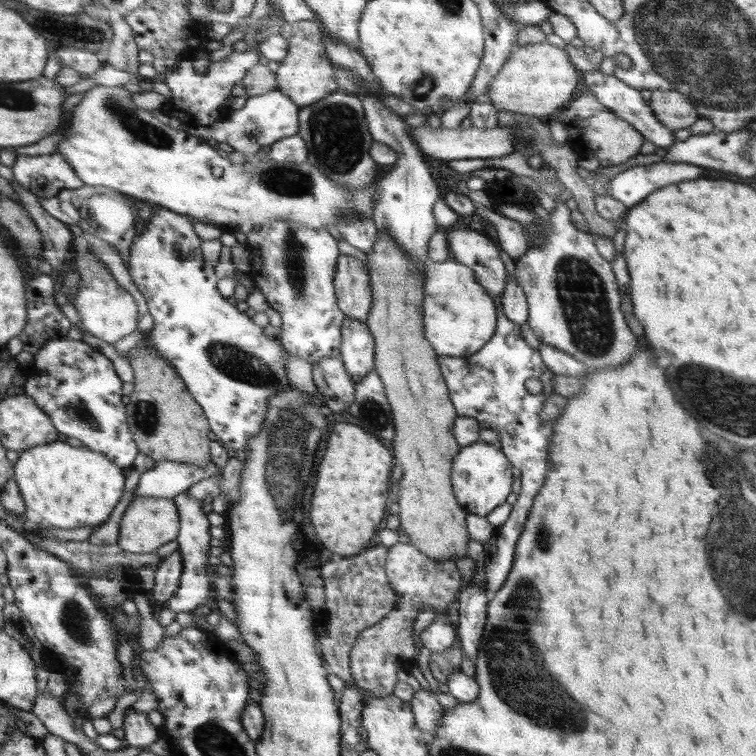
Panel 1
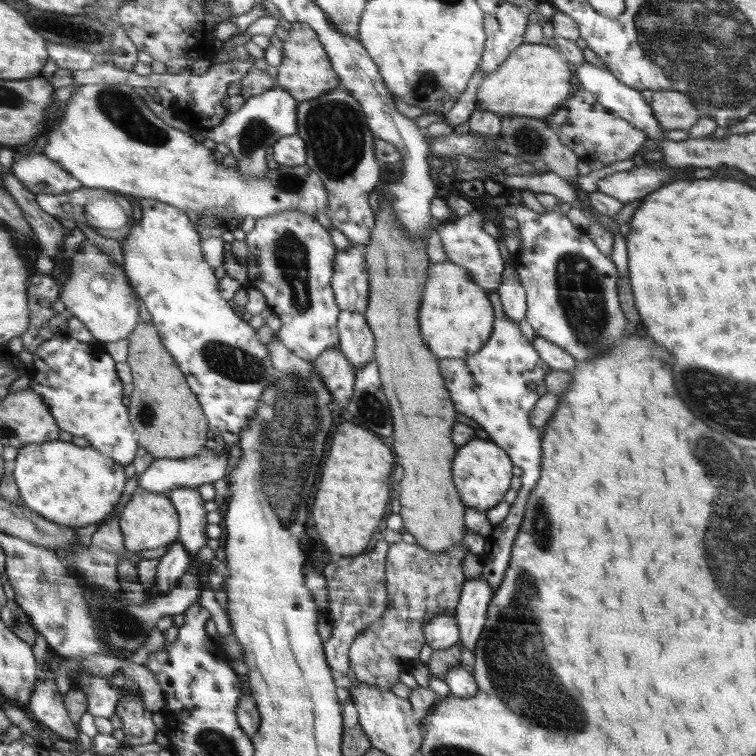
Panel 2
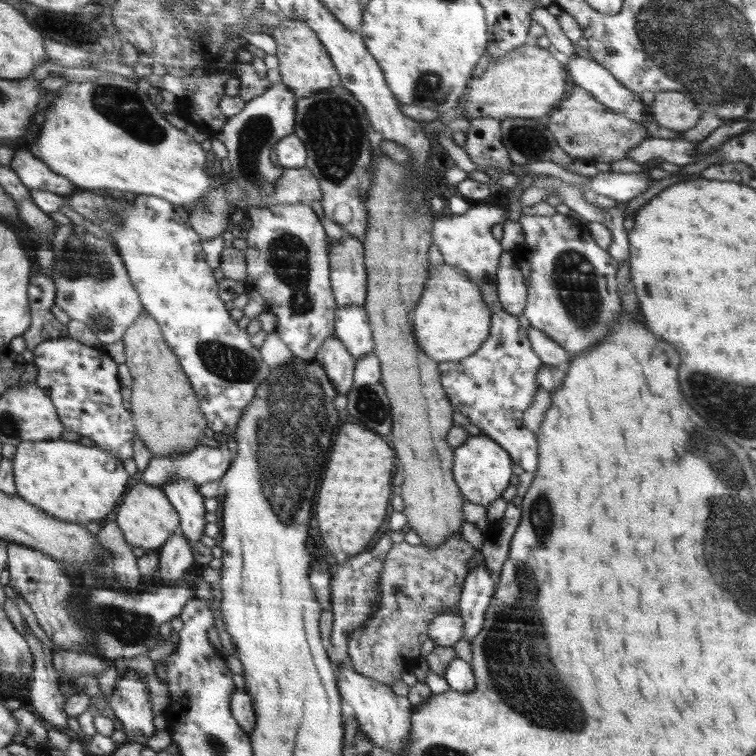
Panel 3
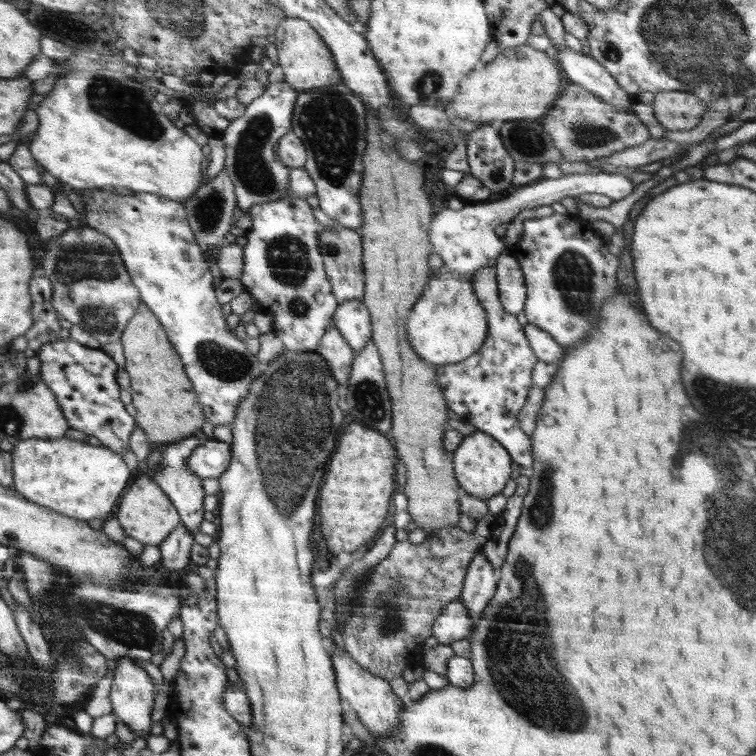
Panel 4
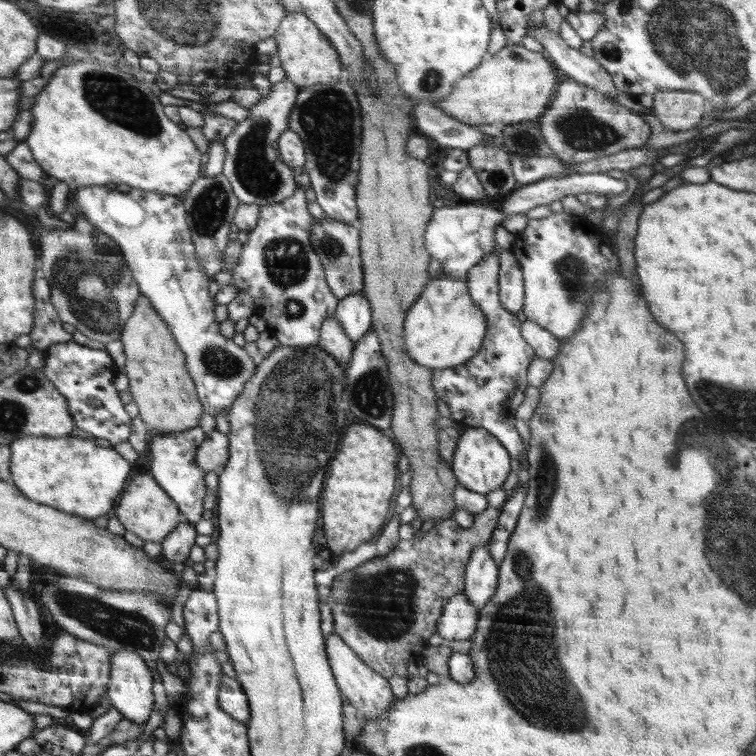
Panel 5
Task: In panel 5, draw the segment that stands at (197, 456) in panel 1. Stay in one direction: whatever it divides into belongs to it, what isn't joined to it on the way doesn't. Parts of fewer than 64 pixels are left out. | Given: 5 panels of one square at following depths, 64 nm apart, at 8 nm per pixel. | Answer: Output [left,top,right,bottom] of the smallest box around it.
[120,296,203,436]

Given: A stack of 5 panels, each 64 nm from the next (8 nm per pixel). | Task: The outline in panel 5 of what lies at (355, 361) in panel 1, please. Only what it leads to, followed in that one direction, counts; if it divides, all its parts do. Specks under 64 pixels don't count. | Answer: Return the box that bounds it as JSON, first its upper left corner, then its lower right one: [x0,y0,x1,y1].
[335,291,371,344]

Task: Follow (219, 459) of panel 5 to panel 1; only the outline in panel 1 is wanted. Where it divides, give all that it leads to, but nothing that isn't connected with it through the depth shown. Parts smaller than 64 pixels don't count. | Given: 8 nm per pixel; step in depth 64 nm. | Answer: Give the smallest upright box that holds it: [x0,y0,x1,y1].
[132,461,223,501]

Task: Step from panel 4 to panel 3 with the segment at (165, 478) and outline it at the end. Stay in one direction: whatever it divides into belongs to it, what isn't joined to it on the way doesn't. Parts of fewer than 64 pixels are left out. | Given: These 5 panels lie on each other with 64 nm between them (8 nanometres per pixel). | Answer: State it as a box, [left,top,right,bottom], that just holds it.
[163,479,204,544]

